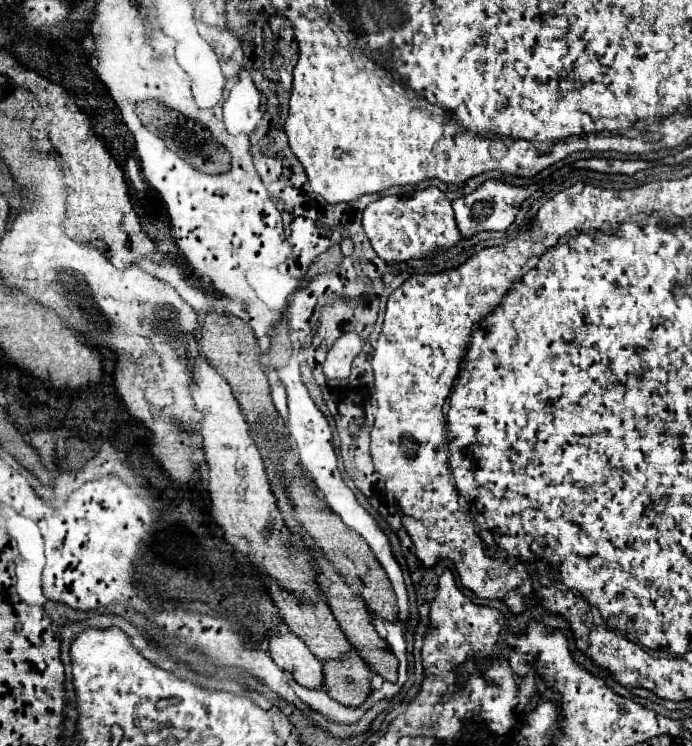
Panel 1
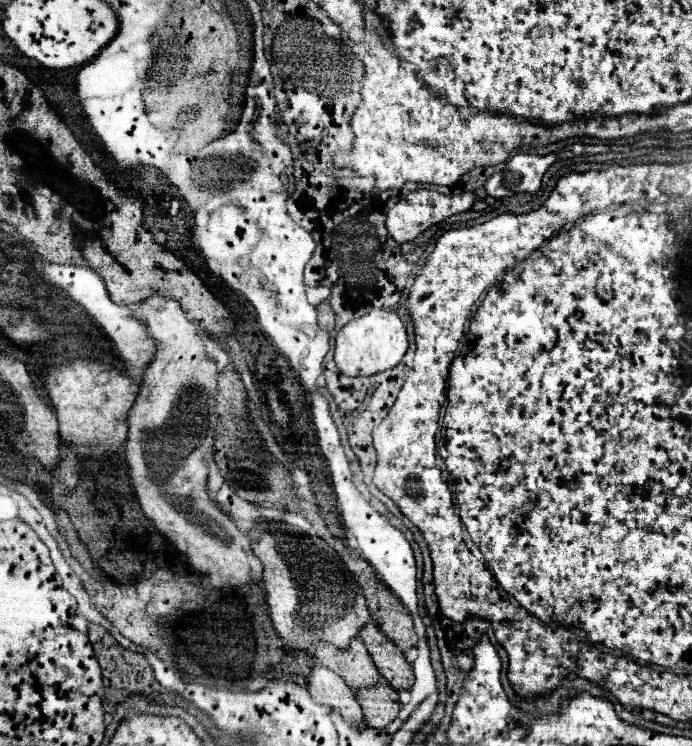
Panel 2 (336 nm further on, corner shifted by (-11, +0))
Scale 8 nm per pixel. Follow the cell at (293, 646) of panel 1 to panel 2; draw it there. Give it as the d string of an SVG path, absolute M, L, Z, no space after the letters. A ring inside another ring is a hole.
M314 666L308 678L308 690L314 698L314 702L320 702L324 706L330 706L332 710L340 712L342 718L352 728L364 726L364 716L360 710L360 704L356 700L356 694L348 688L348 684L332 670L324 666Z

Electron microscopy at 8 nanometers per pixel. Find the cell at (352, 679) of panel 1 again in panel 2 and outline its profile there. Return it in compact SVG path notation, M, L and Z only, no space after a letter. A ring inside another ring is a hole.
M378 682L372 688L358 690L356 698L358 698L358 704L362 706L366 726L376 730L388 726L396 718L402 706L398 692L386 682Z

